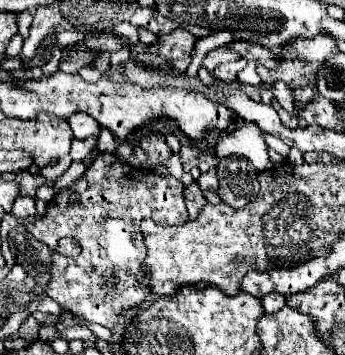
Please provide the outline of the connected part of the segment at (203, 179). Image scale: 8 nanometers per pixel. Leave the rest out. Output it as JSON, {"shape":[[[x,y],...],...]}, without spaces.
{"shape":[[[211,166],[211,168],[207,170],[207,172],[203,172],[203,174],[199,176],[197,184],[199,184],[201,192],[205,192],[205,190],[211,190],[211,192],[217,192],[217,186],[219,186],[219,180],[217,180],[217,170],[215,170],[215,166]]]}

